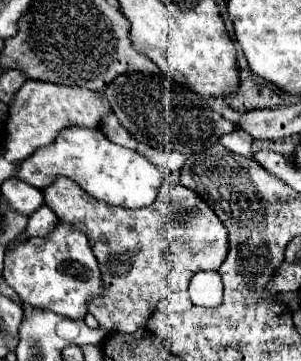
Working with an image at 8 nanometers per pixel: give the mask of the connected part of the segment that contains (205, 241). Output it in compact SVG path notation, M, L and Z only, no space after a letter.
M57 177L53 185L43 189L45 203L57 213L57 217L75 229L81 229L91 243L91 249L99 261L105 295L97 297L89 305L89 313L99 321L99 325L107 333L135 333L137 329L147 325L147 319L157 311L157 303L169 297L175 291L185 291L189 279L197 271L217 271L227 257L229 241L223 223L215 215L211 207L191 189L173 183L171 179L163 179L163 185L157 193L157 199L149 207L141 209L125 209L125 207L111 207L103 201L93 199L87 195L75 181L67 177Z

